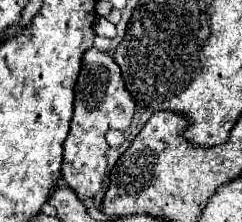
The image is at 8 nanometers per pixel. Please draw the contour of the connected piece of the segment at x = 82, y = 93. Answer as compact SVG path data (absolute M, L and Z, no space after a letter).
M88 49L82 59L82 71L76 81L76 101L70 133L64 141L64 159L62 159L62 179L70 189L80 195L82 201L94 197L104 189L106 177L106 151L108 143L104 139L110 129L126 129L134 115L134 97L128 93L120 67L116 61L98 49Z

